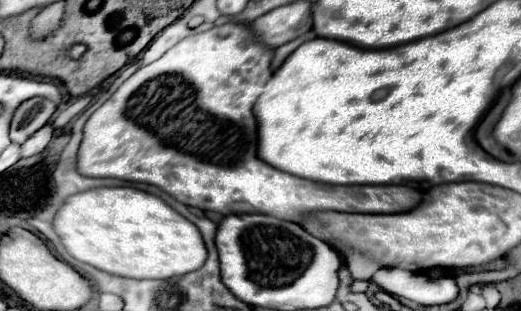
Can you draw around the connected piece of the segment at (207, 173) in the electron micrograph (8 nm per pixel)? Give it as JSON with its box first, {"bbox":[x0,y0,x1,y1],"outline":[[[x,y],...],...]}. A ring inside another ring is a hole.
{"bbox":[78,23,420,223],"outline":[[[226,23],[222,27],[212,27],[210,31],[182,39],[160,59],[140,67],[102,107],[98,107],[88,117],[84,125],[84,139],[78,149],[78,173],[86,177],[116,177],[130,183],[148,183],[162,189],[176,201],[202,211],[216,211],[222,215],[264,213],[292,223],[310,211],[398,213],[410,211],[410,207],[420,203],[420,191],[408,185],[324,185],[282,173],[260,161],[256,157],[258,137],[252,105],[272,75],[270,61],[272,49],[258,47],[258,43],[250,39],[246,23]],[[162,111],[172,117],[150,119],[150,115],[158,115]]]}

